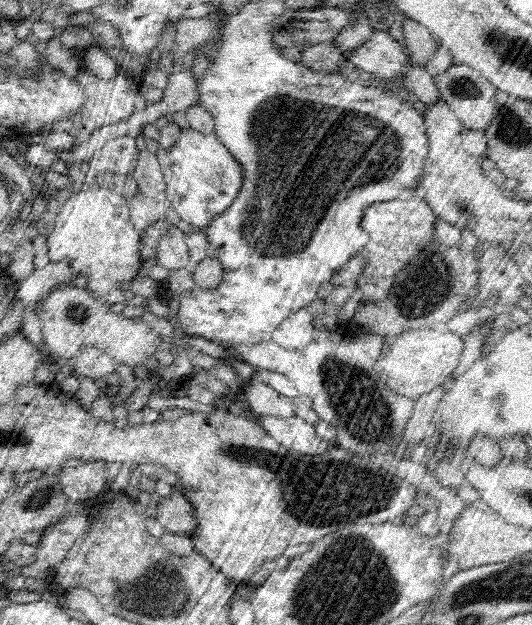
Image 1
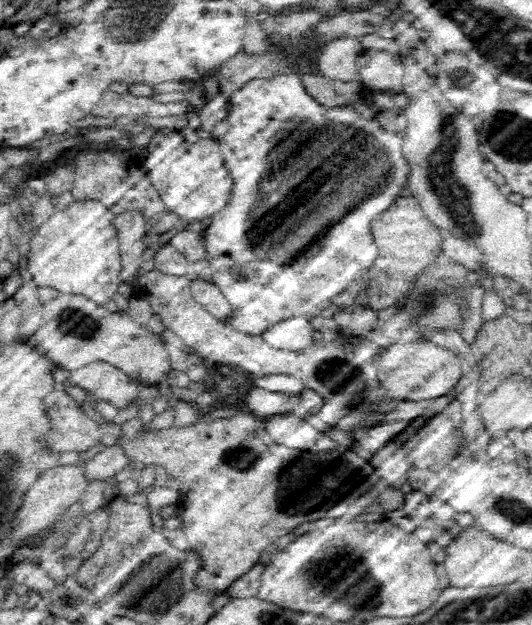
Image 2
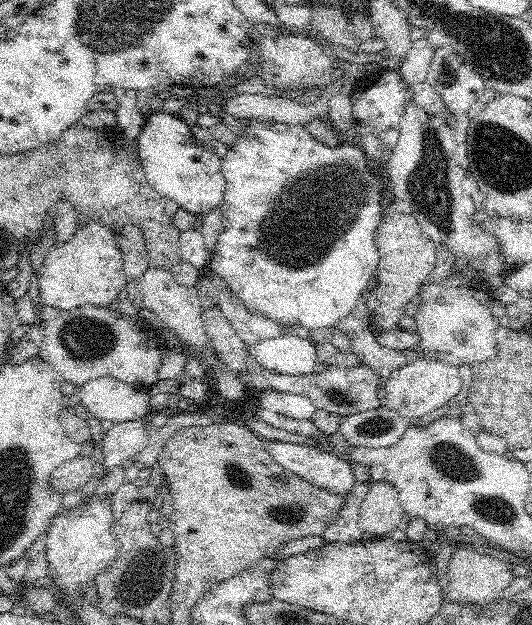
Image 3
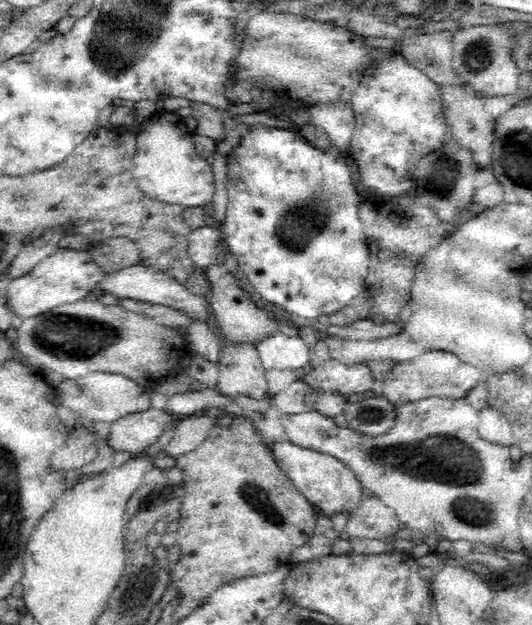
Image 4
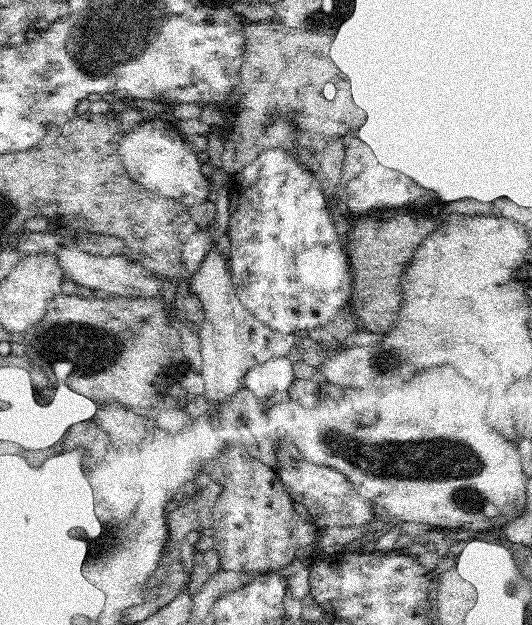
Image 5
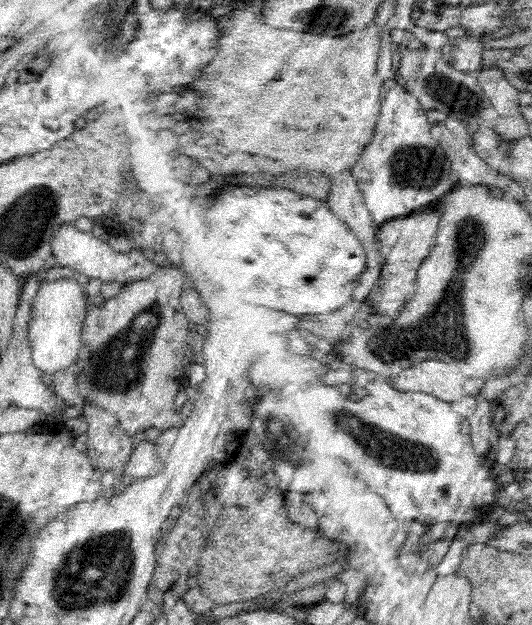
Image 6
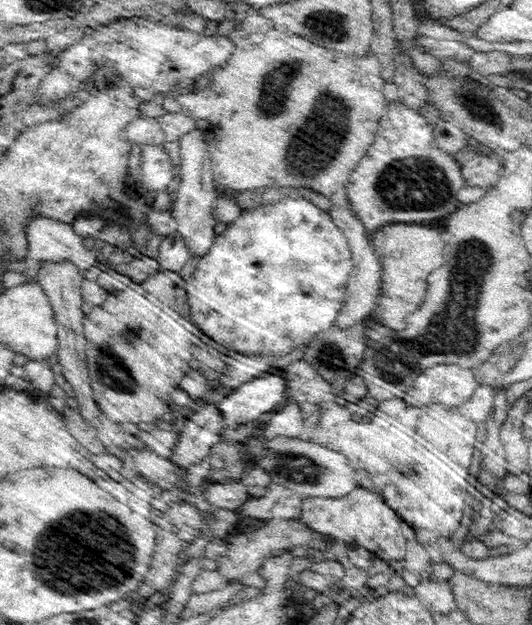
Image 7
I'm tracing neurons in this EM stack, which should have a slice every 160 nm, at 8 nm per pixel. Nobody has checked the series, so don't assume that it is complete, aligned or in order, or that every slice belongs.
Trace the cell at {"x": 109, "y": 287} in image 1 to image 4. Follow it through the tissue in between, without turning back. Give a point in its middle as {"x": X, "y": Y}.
{"x": 60, "y": 279}

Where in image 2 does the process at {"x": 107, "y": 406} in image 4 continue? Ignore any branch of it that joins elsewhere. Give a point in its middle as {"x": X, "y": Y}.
{"x": 110, "y": 385}

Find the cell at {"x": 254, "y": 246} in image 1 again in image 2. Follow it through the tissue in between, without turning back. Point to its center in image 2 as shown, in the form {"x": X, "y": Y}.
{"x": 274, "y": 256}

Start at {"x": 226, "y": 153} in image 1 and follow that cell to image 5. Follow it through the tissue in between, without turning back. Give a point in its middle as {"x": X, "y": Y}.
{"x": 163, "y": 162}

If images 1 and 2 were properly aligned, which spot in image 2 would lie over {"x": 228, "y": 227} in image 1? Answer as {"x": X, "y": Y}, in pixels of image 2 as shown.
{"x": 226, "y": 226}

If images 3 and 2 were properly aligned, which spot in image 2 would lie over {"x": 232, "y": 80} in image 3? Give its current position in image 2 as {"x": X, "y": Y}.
{"x": 229, "y": 75}

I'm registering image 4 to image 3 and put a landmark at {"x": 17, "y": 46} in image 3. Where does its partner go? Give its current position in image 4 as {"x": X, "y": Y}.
{"x": 47, "y": 60}

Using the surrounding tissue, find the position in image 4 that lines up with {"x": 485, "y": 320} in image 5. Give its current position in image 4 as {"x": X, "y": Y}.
{"x": 492, "y": 312}

